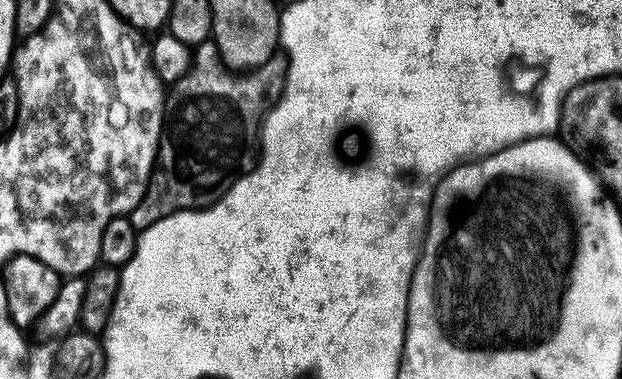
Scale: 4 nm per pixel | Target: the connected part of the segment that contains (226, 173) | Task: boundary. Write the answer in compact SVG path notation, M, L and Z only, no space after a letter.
M209 39L201 45L195 46L192 66L189 67L188 74L175 81L166 93L164 132L160 134L160 150L156 152L156 168L152 170L152 178L148 181L146 195L142 195L138 207L134 207L134 211L130 214L132 225L137 231L146 227L154 227L154 223L158 223L158 219L166 219L166 215L174 215L178 211L186 211L187 209L204 209L208 205L214 204L219 197L226 195L226 191L230 191L230 187L234 187L234 183L239 177L245 177L249 171L256 168L260 151L260 127L268 115L270 106L279 101L284 92L285 74L281 70L279 73L274 66L275 64L269 63L255 71L233 71L224 64L215 41Z

